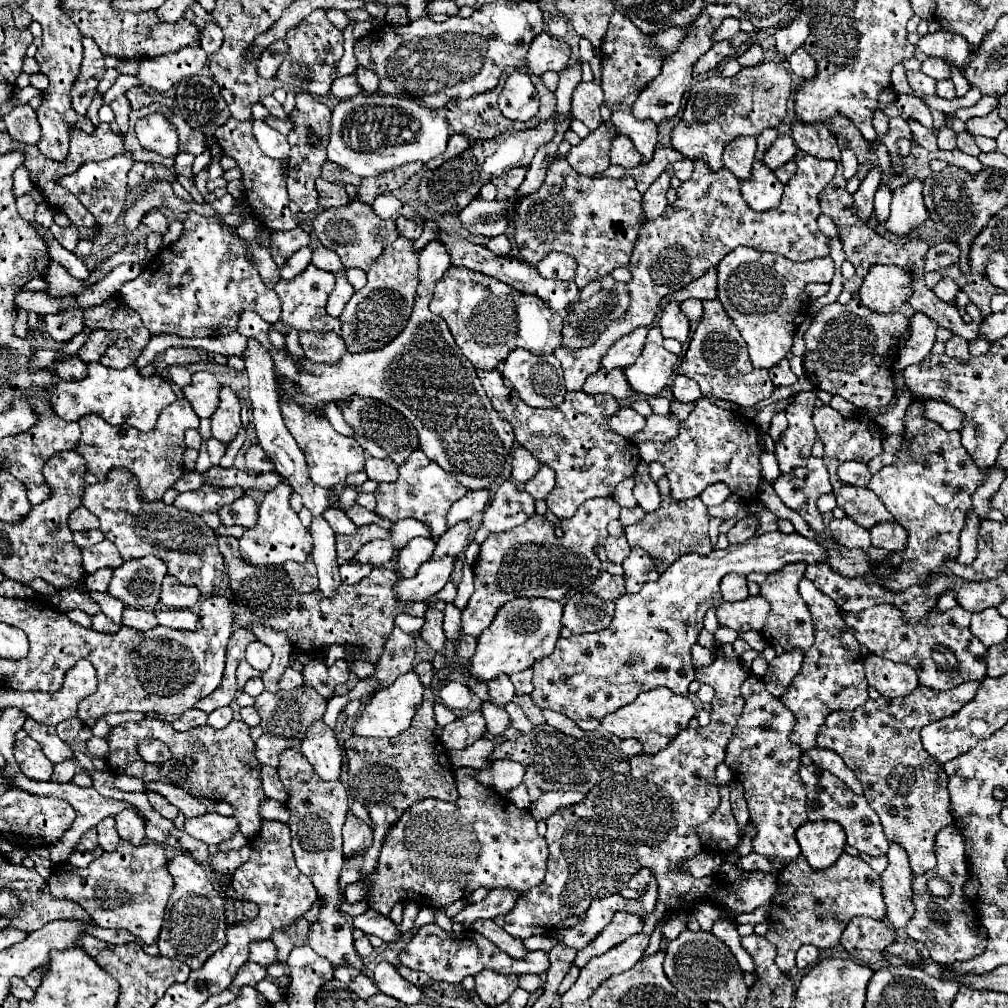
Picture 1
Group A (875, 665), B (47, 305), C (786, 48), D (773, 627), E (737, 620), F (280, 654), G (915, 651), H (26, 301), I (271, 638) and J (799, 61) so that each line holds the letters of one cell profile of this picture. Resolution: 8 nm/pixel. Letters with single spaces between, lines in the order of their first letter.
A
B H
C
D
E
F I
G
J

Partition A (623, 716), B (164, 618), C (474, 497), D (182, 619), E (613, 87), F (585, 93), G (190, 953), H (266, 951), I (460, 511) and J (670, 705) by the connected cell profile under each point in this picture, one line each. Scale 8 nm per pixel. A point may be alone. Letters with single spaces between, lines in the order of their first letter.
A J
B D
C I
E
F
G
H

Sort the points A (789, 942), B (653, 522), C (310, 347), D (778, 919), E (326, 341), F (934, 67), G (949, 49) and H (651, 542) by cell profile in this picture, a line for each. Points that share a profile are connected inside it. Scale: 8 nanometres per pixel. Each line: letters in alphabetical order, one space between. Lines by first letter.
A D
B H
C E
F
G

